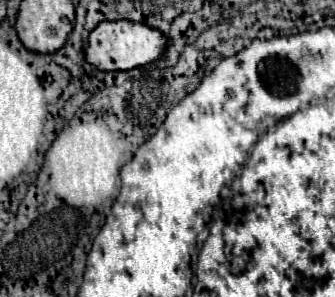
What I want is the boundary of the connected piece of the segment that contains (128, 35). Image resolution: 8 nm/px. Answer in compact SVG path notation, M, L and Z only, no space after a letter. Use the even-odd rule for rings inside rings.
M102 21L90 31L86 39L84 59L100 71L128 71L158 59L164 49L164 35L156 33L156 29L148 29L148 25L140 25L134 21Z

